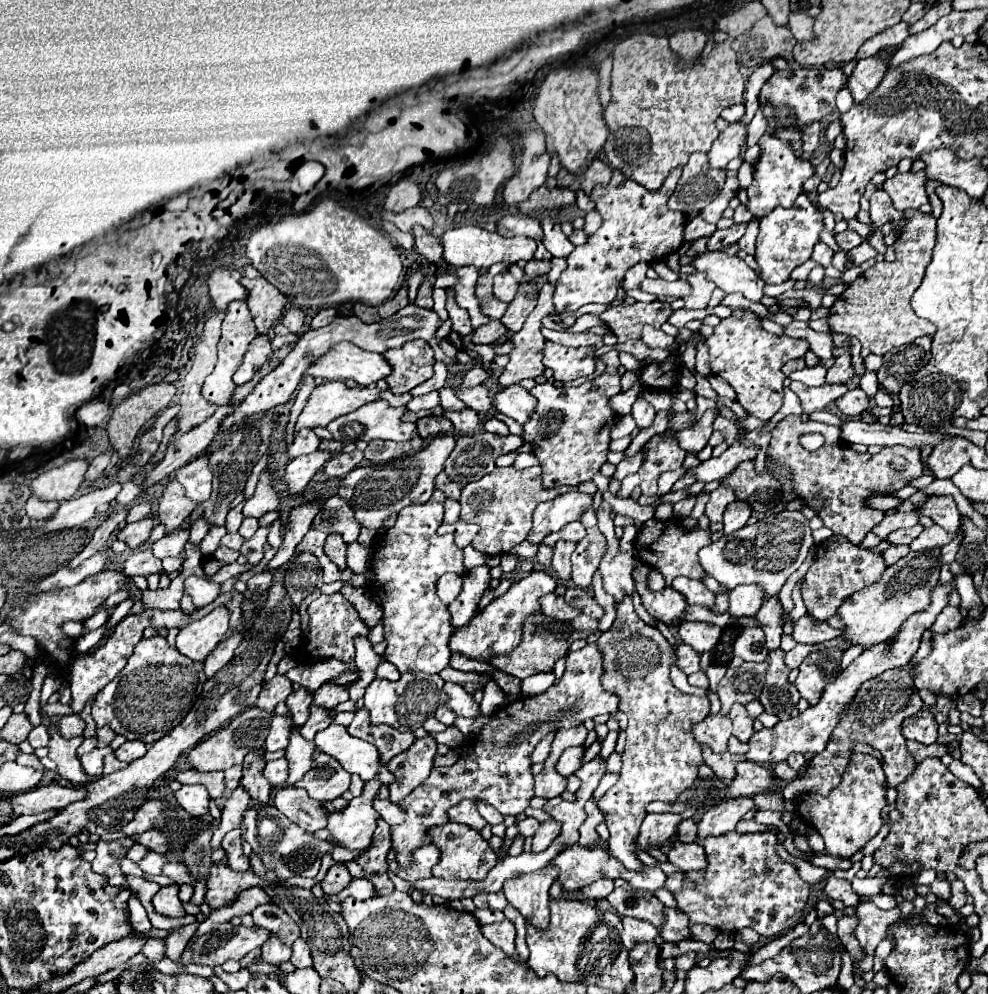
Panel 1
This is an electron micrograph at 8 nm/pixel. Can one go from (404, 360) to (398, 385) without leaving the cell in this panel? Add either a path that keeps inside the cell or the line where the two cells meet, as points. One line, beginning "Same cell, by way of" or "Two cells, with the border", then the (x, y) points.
Same cell, by way of (397, 373)

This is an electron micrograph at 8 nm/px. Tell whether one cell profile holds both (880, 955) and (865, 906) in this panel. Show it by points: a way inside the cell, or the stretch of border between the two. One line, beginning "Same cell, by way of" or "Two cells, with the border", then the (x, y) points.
Two cells, with the border (872, 970), (874, 965), (873, 959), (875, 950), (879, 943), (883, 940), (883, 938), (887, 937), (887, 931), (889, 926), (892, 926)

